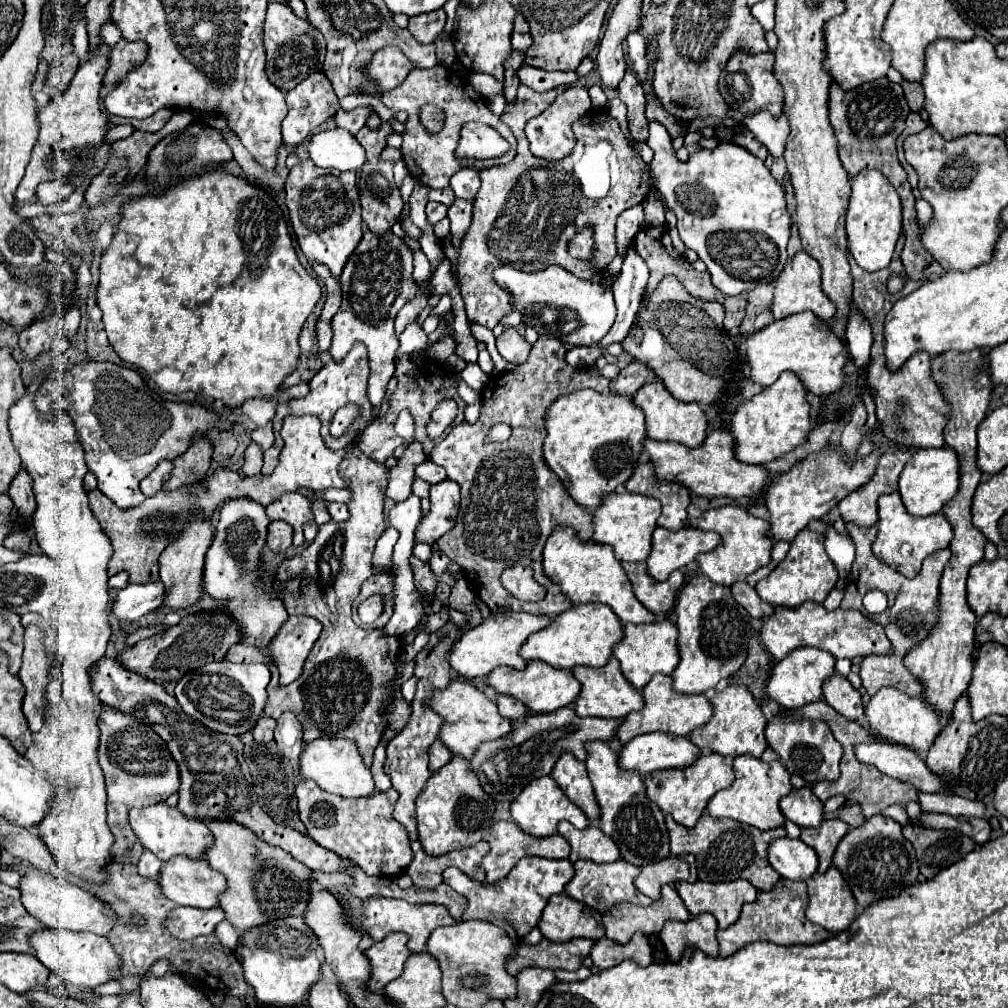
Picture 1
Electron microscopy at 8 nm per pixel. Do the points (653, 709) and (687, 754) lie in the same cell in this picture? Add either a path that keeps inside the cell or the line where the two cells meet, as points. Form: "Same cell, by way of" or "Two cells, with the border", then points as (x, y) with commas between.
Two cells, with the border (623, 744), (626, 744), (638, 735), (645, 735), (646, 733), (656, 731), (669, 733), (670, 735), (686, 736)

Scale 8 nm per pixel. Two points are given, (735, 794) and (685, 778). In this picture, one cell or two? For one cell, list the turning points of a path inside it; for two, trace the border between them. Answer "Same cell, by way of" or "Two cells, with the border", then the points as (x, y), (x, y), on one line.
Two cells, with the border (705, 812), (708, 801), (718, 791), (726, 789), (726, 787), (729, 787), (734, 782), (735, 777), (732, 766)

